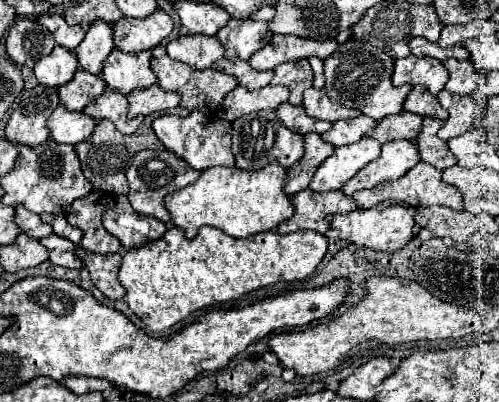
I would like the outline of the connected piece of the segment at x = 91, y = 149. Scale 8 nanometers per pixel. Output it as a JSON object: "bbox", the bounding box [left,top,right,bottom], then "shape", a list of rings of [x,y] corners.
{"bbox":[75,116,165,194],"shape":[[[145,116],[145,120],[141,122],[141,126],[137,128],[137,132],[131,134],[131,136],[121,134],[111,122],[101,120],[95,126],[95,132],[91,134],[91,138],[87,138],[87,140],[83,140],[83,142],[79,142],[75,146],[75,150],[79,154],[79,160],[81,160],[81,170],[83,170],[85,178],[93,184],[95,190],[111,192],[111,194],[127,194],[129,186],[127,186],[125,172],[131,166],[133,156],[137,152],[141,152],[141,150],[147,150],[147,148],[151,148],[151,150],[165,150],[165,146],[161,144],[161,140],[151,130],[151,122],[155,118],[157,116]]]}

